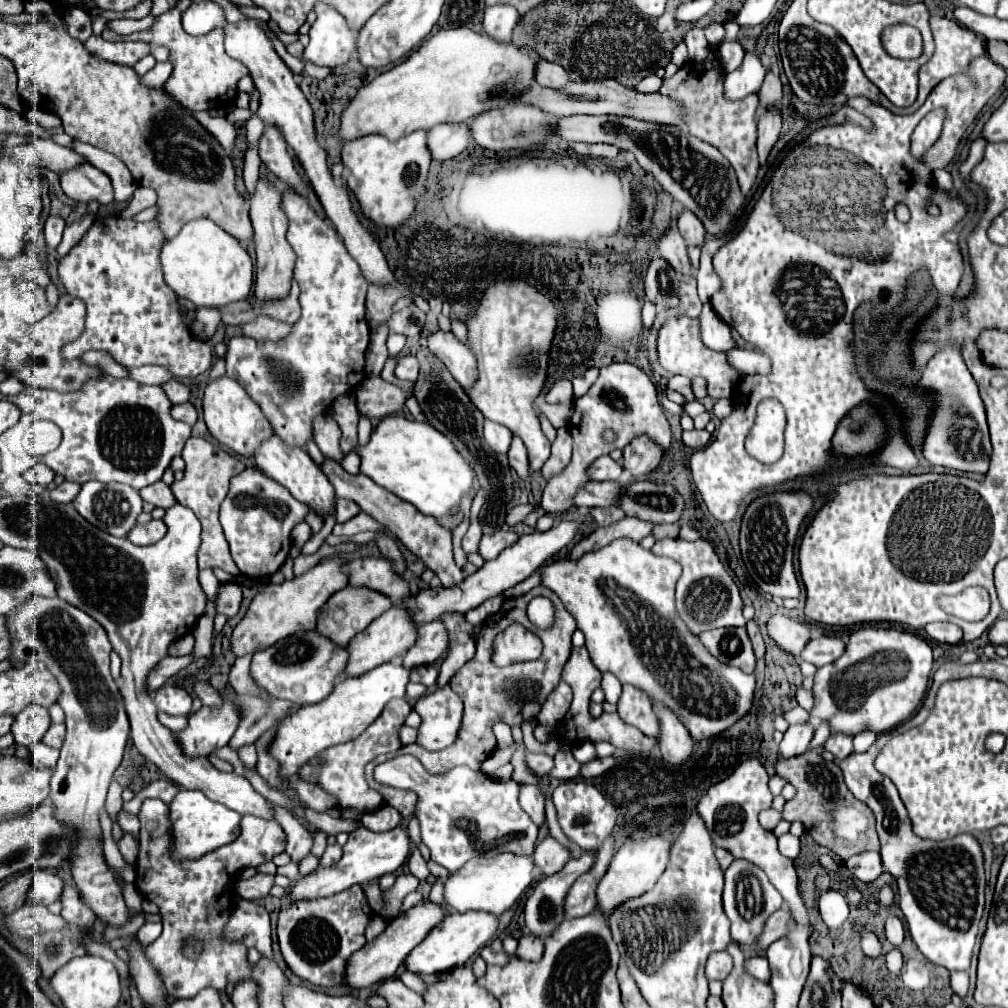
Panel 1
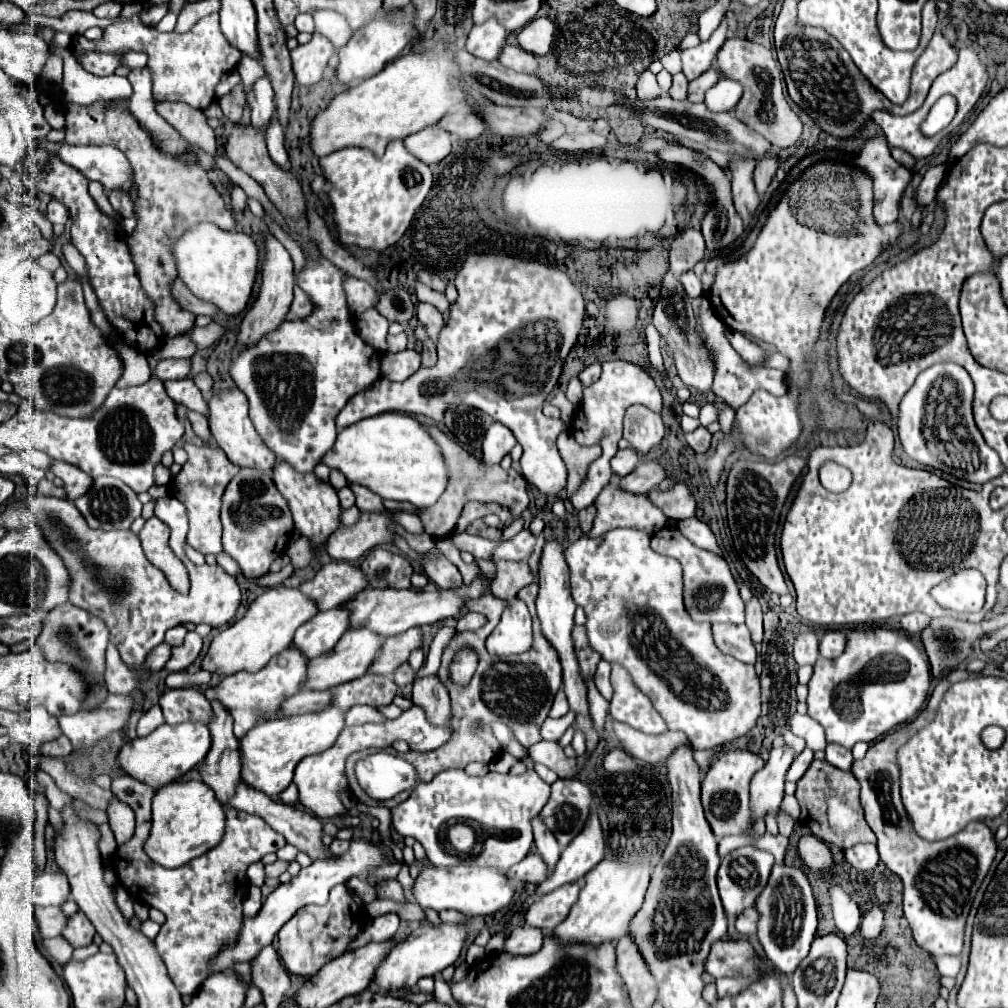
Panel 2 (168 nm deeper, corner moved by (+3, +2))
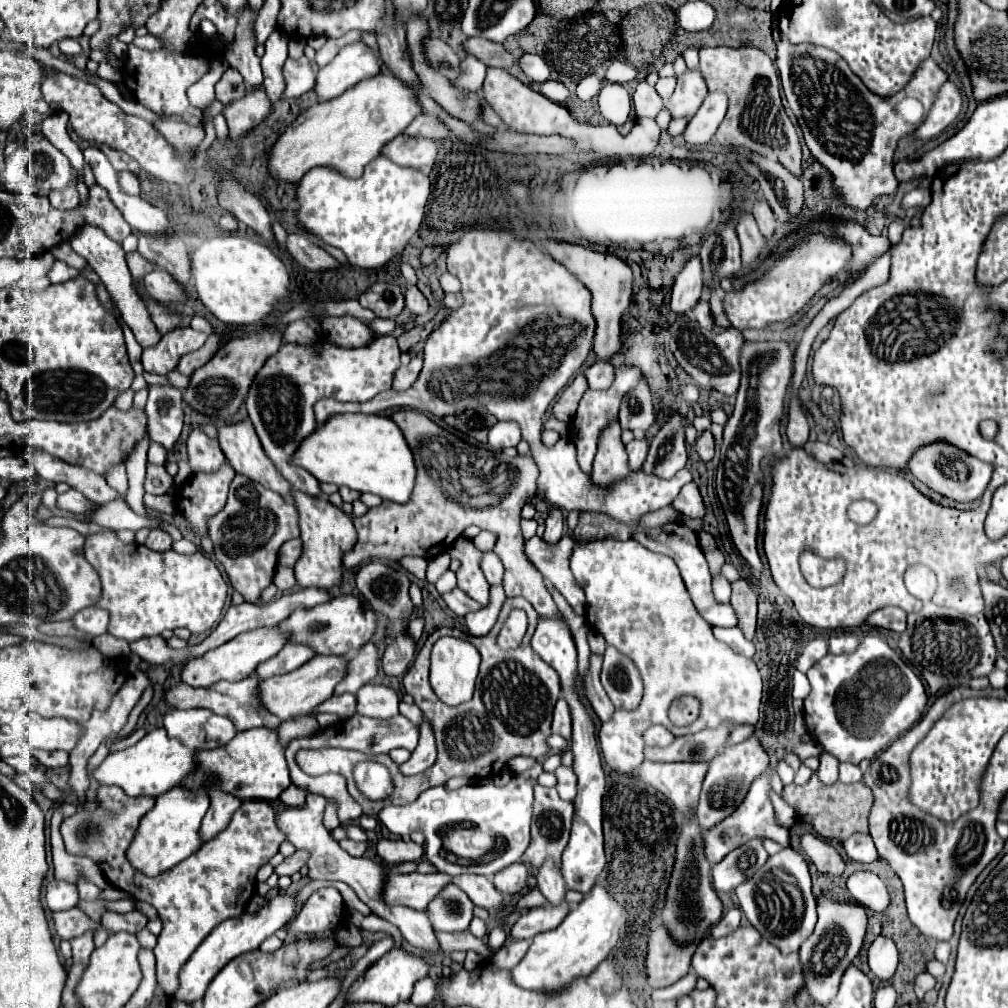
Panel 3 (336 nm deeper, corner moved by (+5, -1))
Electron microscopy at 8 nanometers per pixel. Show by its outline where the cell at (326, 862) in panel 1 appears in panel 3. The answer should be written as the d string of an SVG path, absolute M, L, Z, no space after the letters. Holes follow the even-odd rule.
M342 839L342 841L340 841L340 847L342 847L344 851L348 851L350 855L354 855L354 857L360 857L360 855L366 851L366 843L350 841L350 839Z

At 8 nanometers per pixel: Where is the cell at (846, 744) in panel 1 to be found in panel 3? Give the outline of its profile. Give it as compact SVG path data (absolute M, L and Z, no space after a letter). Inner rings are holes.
M840 763L838 771L840 771L840 781L842 781L842 783L862 781L862 771L860 771L860 767L854 765L854 763Z

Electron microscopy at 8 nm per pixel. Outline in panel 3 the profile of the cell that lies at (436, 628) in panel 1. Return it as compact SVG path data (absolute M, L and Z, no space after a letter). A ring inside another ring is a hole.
M376 643L364 645L358 655L350 661L350 673L346 675L346 681L342 681L342 685L338 685L336 693L356 693L362 685L370 683L380 669L380 661L382 661L382 651Z

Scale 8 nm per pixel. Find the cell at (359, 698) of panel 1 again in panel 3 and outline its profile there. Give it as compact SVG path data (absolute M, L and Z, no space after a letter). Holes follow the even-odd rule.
M250 729L250 731L240 731L224 749L212 749L212 751L198 751L198 773L194 777L188 777L182 781L186 787L204 787L206 777L216 777L228 793L234 793L236 797L244 801L274 801L278 795L290 785L290 775L286 767L286 757L284 757L286 745L280 743L278 731L276 729Z

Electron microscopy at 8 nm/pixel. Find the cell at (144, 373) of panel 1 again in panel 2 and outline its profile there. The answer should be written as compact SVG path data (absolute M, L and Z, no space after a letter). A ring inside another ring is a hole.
M170 358L170 360L162 360L156 366L156 376L160 380L180 380L180 378L188 378L190 370L192 370L190 358Z

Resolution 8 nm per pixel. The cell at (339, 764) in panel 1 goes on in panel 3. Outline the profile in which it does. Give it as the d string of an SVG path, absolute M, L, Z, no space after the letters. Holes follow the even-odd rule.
M400 703L400 713L404 715L404 717L410 717L416 725L420 725L420 719L422 719L422 713L420 713L420 709L416 707L416 705L408 705L408 703Z

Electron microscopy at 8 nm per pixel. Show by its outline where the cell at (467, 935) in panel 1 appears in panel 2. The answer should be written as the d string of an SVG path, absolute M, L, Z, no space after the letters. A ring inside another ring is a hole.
M422 924L418 930L414 930L406 940L398 942L384 958L384 962L378 966L374 974L374 984L382 990L404 990L414 988L416 982L424 976L434 976L442 972L446 966L452 966L466 940L466 928L464 924L442 924L440 928Z

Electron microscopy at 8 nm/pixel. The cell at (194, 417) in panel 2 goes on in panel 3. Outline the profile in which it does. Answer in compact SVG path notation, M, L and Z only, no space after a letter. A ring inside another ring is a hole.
M194 429L188 437L188 461L192 473L208 473L216 471L222 463L226 463L226 457L216 439L208 437L202 429Z

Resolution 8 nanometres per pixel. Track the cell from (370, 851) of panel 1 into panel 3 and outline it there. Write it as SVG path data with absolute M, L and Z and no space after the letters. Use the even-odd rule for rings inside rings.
M280 891L276 897L268 899L268 903L256 911L256 913L242 913L240 917L232 917L222 921L222 925L218 925L218 929L214 929L210 933L210 937L206 937L206 941L202 941L202 945L194 951L194 957L190 957L190 961L186 961L186 965L182 967L182 985L178 987L178 993L174 995L174 999L178 1001L186 1001L186 1003L194 1003L198 999L204 997L204 991L208 987L208 983L214 979L214 975L232 959L236 959L238 955L256 951L260 947L260 943L274 935L278 929L282 929L294 915L298 905L298 893L288 893L288 891Z

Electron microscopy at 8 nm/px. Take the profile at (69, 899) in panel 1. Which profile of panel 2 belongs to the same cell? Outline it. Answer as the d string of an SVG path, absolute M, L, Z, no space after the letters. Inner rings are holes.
M82 912L70 916L68 926L64 928L64 938L66 938L74 948L82 948L82 946L92 944L94 934L96 934L96 930L94 930L92 922L88 922L88 918L86 918Z

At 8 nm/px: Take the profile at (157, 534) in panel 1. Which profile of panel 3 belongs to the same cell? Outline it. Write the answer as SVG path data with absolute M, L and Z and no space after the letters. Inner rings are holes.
M152 527L150 533L148 533L148 537L146 537L146 541L144 541L144 545L150 547L150 549L154 549L154 551L166 551L166 549L172 547L172 537L164 529Z

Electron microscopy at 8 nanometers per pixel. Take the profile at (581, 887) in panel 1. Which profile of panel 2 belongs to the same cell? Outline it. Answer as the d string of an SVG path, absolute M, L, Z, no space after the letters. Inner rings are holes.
M566 884L544 898L538 898L530 904L526 912L526 924L540 928L540 930L554 930L570 912L574 902L578 900L580 886L578 884Z

